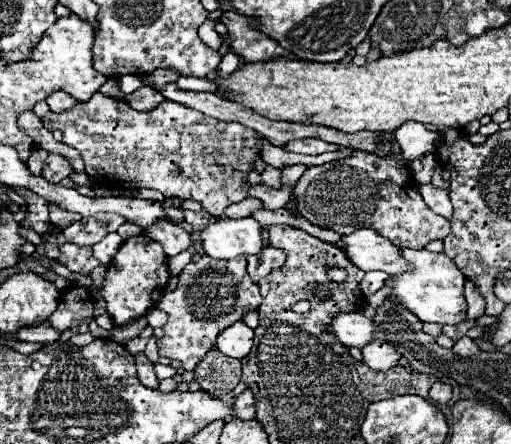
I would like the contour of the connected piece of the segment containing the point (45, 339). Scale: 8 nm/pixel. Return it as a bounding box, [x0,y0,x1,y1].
[16,323,60,343]

